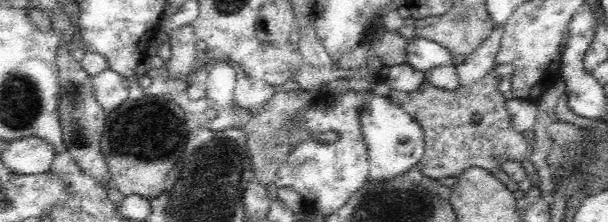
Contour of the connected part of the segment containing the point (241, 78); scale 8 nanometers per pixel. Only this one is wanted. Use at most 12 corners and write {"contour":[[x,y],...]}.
{"contour":[[237,65],[233,106],[255,111],[271,99],[273,86],[250,79]]}

